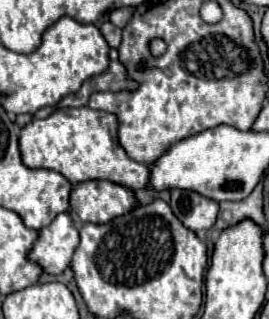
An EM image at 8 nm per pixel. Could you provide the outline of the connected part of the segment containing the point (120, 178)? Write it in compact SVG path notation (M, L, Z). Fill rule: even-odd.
M66 107L52 113L46 119L32 119L20 129L20 153L22 163L32 169L52 169L62 173L72 185L108 179L130 189L144 189L150 169L132 161L118 143L118 121L115 115L90 109L90 107Z

